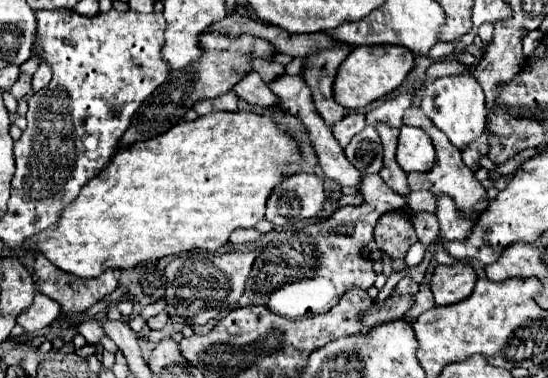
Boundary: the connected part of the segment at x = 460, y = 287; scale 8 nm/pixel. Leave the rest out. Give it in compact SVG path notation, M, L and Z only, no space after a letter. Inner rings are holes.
M437 265L431 279L435 305L453 305L467 299L475 281L477 275L471 265ZM459 267L465 269L459 273Z

